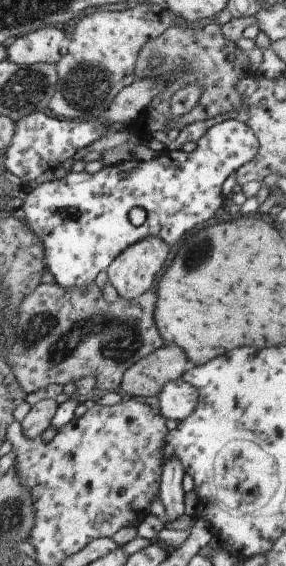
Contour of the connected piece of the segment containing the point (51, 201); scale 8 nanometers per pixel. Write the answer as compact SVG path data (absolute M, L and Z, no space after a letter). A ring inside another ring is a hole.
M230 118L209 127L190 152L164 148L148 161L124 160L103 166L94 173L69 171L61 179L42 182L17 205L18 213L43 243L46 279L56 282L61 288L81 288L92 283L98 272L107 269L123 249L143 237L159 237L168 247L174 245L186 231L219 213L224 198L220 194L220 186L224 179L250 161L256 155L258 146L254 132L245 123ZM132 207L145 211L145 220L139 226L132 225L128 220L128 211Z

